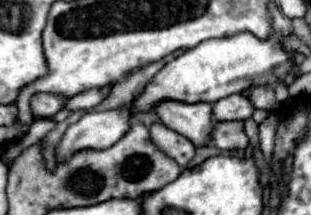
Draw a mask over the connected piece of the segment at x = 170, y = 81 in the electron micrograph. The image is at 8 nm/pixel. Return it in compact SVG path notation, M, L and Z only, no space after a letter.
M242 32L240 36L224 38L224 40L206 40L200 42L196 48L182 52L178 58L168 62L146 86L144 90L126 106L130 114L138 112L152 112L156 110L158 104L166 100L176 100L176 102L218 102L220 98L226 98L236 92L244 92L250 86L260 86L260 84L276 84L276 106L270 112L270 116L260 124L260 150L266 156L266 162L270 164L272 148L274 148L274 132L276 124L280 120L278 110L282 104L290 100L288 90L284 84L280 84L280 76L288 72L294 64L290 62L290 54L280 48L280 40L276 36L268 38L266 42L256 40L250 32Z

